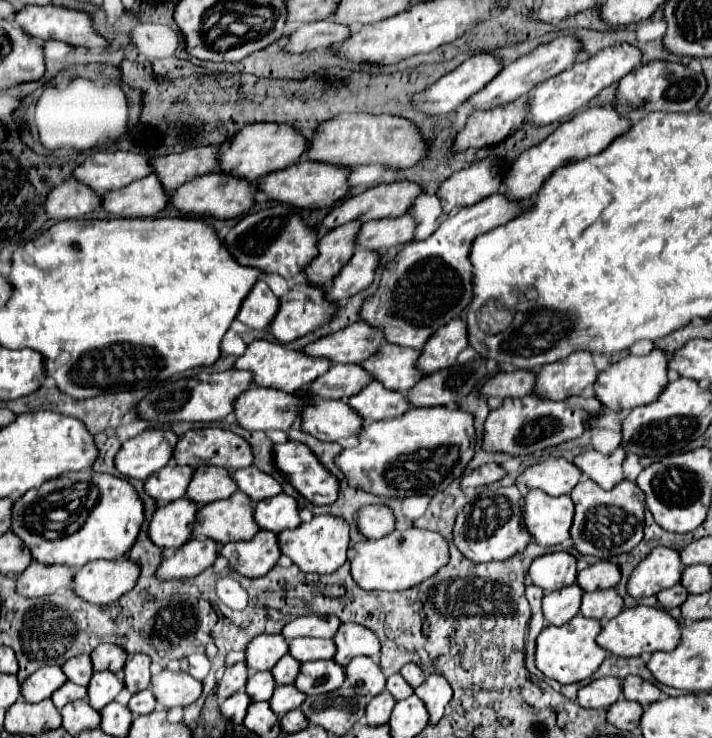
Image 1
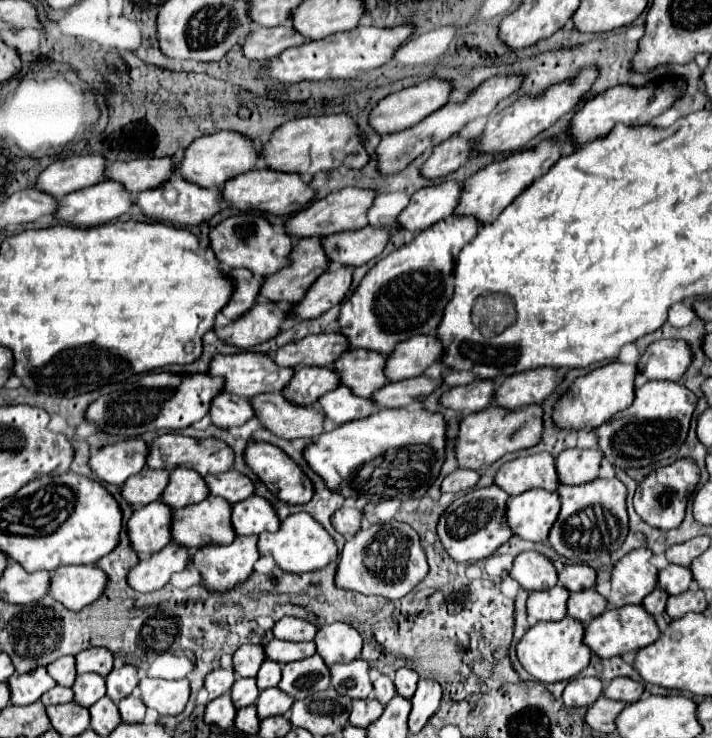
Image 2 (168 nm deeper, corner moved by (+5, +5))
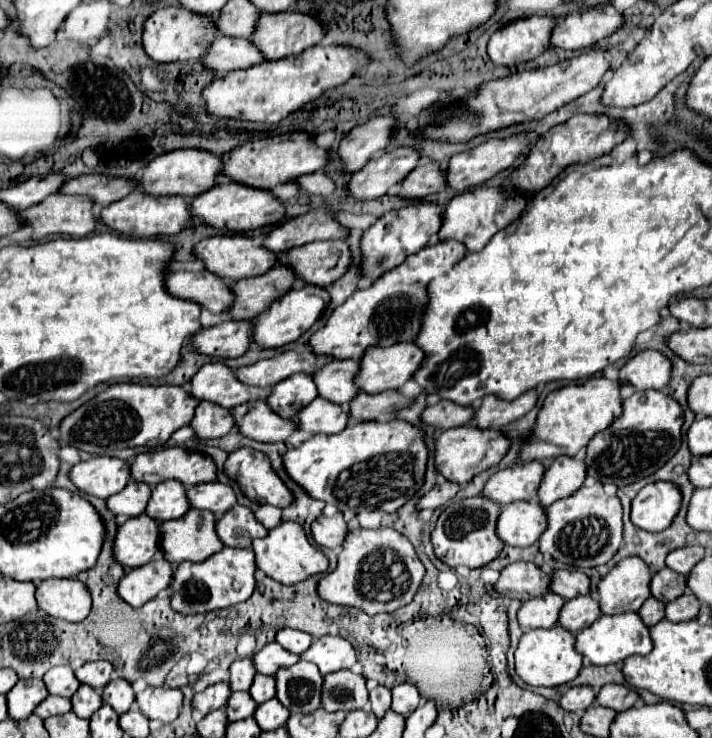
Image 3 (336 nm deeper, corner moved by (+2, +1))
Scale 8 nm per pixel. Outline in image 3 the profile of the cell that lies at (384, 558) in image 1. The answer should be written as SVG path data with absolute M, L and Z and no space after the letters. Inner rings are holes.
M354 529L346 535L342 543L336 569L318 581L316 591L324 601L356 607L368 615L392 613L414 599L424 573L424 565L420 563L412 543L398 531Z

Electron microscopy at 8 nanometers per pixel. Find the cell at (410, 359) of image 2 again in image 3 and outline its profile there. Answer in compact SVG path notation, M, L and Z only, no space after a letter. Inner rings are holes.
M394 343L390 347L372 345L360 359L354 385L364 393L382 393L402 387L420 367L424 353L412 343Z

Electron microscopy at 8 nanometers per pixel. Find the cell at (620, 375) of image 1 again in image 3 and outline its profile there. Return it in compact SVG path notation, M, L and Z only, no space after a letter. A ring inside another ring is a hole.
M592 377L586 383L578 385L564 385L546 395L542 409L538 411L532 435L526 447L520 449L518 461L544 461L558 455L576 455L588 441L602 429L610 427L610 423L620 417L622 403L620 403L620 383L608 381L606 377Z

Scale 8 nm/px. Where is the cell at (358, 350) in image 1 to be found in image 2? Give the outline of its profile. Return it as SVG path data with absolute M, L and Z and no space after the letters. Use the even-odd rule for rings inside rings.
M339 331L319 333L283 345L275 353L275 361L281 367L305 367L305 365L331 367L349 349L351 345L347 345L347 339Z

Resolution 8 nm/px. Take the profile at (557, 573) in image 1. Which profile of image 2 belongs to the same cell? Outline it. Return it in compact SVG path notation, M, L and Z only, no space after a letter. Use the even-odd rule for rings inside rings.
M525 551L517 555L509 575L527 591L543 591L545 587L553 587L557 583L557 571L553 563L537 551Z

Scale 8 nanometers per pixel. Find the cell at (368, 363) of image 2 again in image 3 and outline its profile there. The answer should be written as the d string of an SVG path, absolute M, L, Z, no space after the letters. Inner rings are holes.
M330 361L322 369L314 373L314 383L318 387L318 395L326 401L334 401L336 405L348 405L348 401L358 393L354 387L354 373L358 371L358 361Z

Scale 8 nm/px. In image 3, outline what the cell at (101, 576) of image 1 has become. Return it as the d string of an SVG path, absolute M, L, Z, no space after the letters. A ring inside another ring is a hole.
M46 579L36 587L38 607L62 621L78 623L88 617L92 601L88 589L76 579Z

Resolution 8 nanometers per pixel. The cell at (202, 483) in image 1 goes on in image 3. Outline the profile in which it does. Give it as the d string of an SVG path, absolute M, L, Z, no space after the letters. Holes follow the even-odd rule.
M164 481L152 487L152 495L144 513L154 521L162 523L182 517L188 509L190 503L186 497L186 487L182 487L182 483L178 481Z

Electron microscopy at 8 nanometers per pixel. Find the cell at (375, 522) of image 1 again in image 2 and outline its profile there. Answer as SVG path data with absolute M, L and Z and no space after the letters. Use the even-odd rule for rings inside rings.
M341 507L331 517L333 527L341 535L355 535L361 529L361 521L363 521L363 511L361 509L355 509L355 507Z

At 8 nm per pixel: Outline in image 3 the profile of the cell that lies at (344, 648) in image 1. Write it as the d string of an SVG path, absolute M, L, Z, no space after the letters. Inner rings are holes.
M326 635L326 637L314 639L310 649L306 649L300 655L300 659L316 663L320 673L328 675L332 671L350 669L356 663L356 653L354 653L354 647L346 639Z

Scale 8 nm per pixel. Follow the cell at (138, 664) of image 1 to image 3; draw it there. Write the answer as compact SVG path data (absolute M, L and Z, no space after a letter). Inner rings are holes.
M116 677L102 689L102 699L108 703L116 713L126 713L134 703L134 691L128 681Z

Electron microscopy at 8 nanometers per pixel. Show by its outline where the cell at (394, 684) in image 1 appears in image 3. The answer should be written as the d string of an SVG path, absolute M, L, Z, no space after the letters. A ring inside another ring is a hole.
M378 685L376 689L372 689L370 691L370 709L372 709L372 713L380 719L388 709L390 709L390 689L386 689L386 687L382 687L382 685Z

